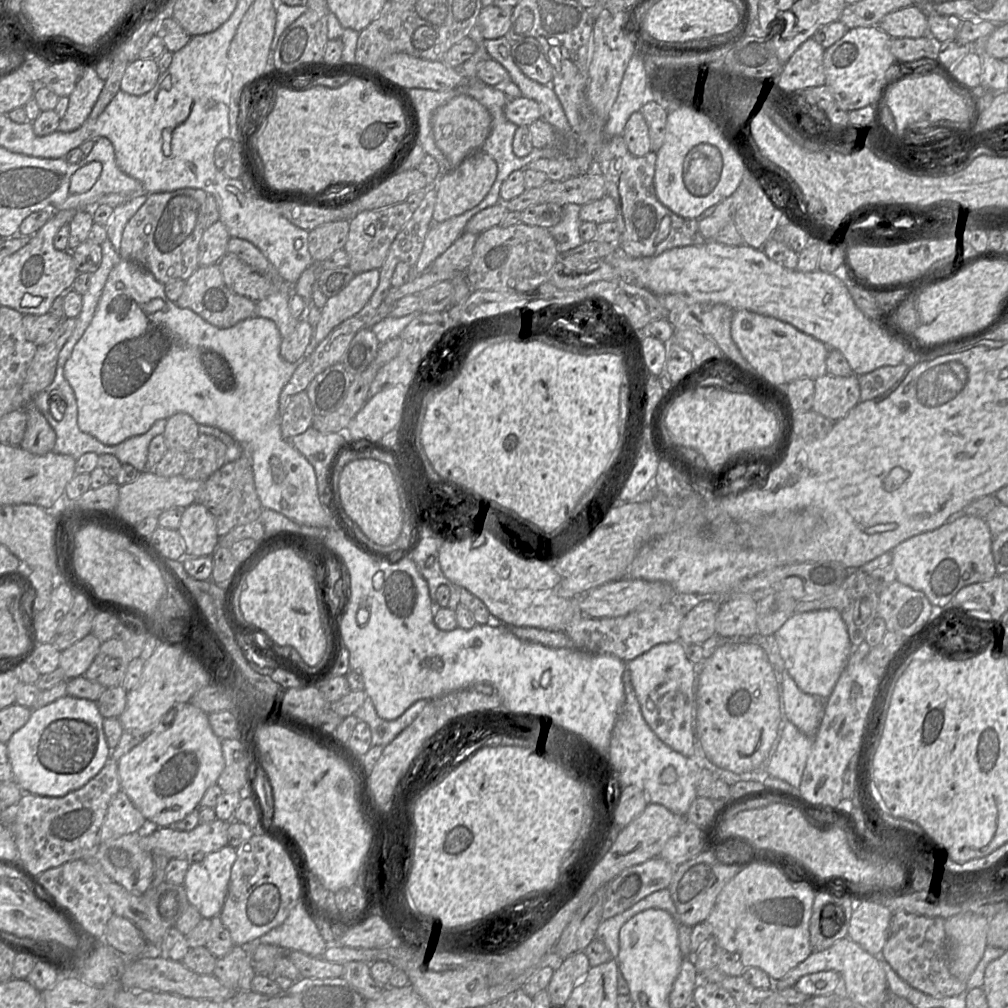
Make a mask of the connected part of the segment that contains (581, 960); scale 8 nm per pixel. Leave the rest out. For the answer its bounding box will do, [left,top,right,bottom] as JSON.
[547,951,589,1007]

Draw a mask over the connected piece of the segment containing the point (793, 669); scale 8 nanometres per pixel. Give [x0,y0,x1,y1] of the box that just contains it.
[774,608,854,699]

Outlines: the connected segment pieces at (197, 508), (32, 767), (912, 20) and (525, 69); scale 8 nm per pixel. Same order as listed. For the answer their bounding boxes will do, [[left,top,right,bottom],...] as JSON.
[[178,502,219,556],[7,695,111,797],[877,5,929,39],[511,38,552,85]]

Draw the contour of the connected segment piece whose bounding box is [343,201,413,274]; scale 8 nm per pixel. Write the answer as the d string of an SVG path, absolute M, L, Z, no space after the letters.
M404 202L381 209L365 210L349 221L349 232L343 249L349 257L348 267L355 273L379 269L401 228L410 220L412 210Z

